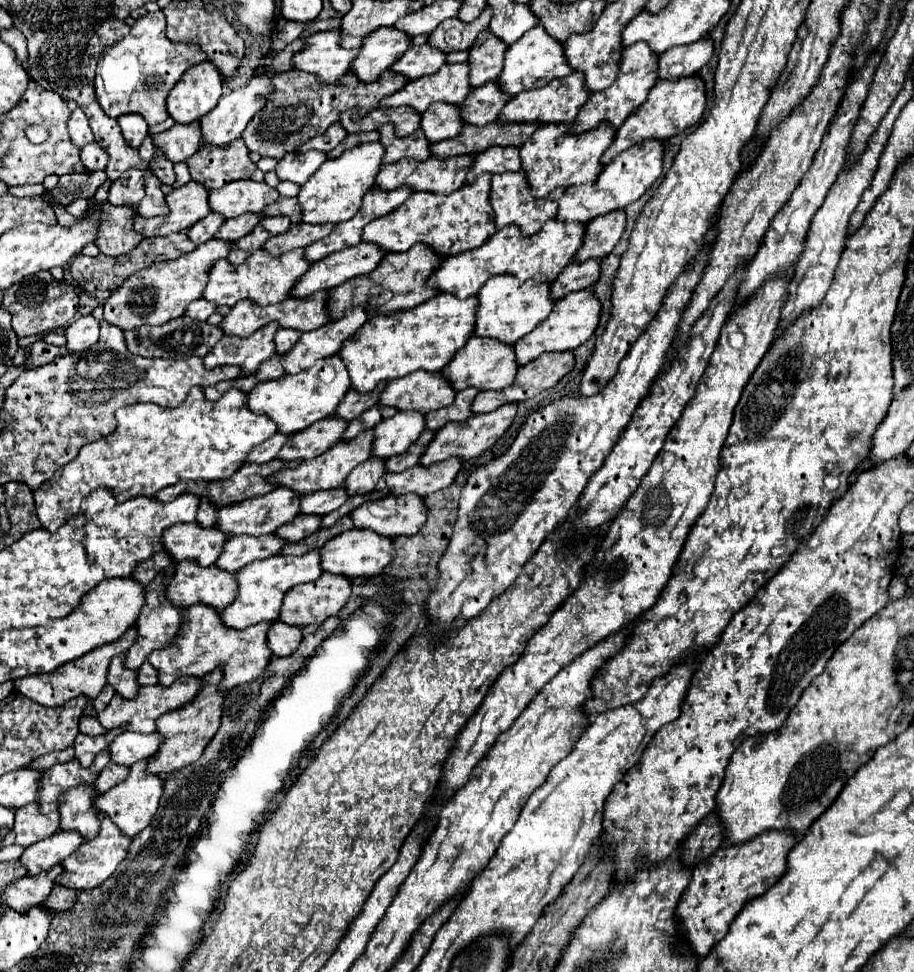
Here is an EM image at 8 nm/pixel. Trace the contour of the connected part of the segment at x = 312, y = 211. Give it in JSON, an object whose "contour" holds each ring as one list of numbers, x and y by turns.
{"contour":[[368,142,368,144,358,144,356,148,346,150,340,158,326,160,312,174,312,178,300,188,298,200,302,208,302,220,308,224,326,224,326,222,338,224,352,218,362,206,362,196,376,182,384,152,386,150,380,142]]}

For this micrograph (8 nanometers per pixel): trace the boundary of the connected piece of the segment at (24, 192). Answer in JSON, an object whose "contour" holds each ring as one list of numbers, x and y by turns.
{"contour":[[43,184,9,187,9,193,20,198,42,195,45,191]]}

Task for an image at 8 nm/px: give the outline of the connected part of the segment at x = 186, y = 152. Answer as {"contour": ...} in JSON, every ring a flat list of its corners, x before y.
{"contour":[[174,124,170,130,156,134,154,144,164,150,164,156,170,162,184,162,190,158,202,144,200,138,200,124]]}

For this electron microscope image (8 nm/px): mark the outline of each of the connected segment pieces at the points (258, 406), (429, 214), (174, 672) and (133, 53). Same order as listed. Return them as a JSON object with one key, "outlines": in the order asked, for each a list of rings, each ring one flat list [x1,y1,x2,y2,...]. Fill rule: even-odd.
{"outlines":[[[334,354,334,356,320,360,316,366,312,366,300,374,286,374,284,378,278,378,278,380,260,382,248,394,248,408,252,408,256,414,270,416,276,422,278,432,294,434,294,432,308,428,316,420,322,420,322,418,334,414,336,406,340,404,340,400,344,398,348,388,350,388,348,370,346,370,342,358,338,358],[328,370,330,370,330,378,322,380,320,378,322,372,328,372]],[[480,174,472,184,444,196,432,192,414,192,404,204,390,214,372,220,362,234,362,240,376,242,386,252,406,252,412,244,428,244,442,256,454,256,482,246,494,232,494,214,490,206,490,174]],[[196,604,186,610,186,626,184,632,180,632,180,638,172,642,172,646,166,646,164,650,154,650,150,654,150,664,158,670,158,684,170,686,180,676,206,676,216,666,224,664,224,678,220,682,220,690,228,692,238,684,252,682,258,678,264,668,268,666,272,652,266,642,266,634,272,626,272,622,260,622,254,626,248,626,244,630,228,628,224,622,220,622,220,612,212,606]],[[162,11,147,13,136,22,126,38,118,40,114,46,102,52,104,58,100,56,94,86,96,100,110,118,120,118,134,112,140,114,148,126,164,122,168,118,166,96,172,86,180,80,184,70,206,60,206,54,200,50,200,46,170,42,164,28,166,18]]]}

